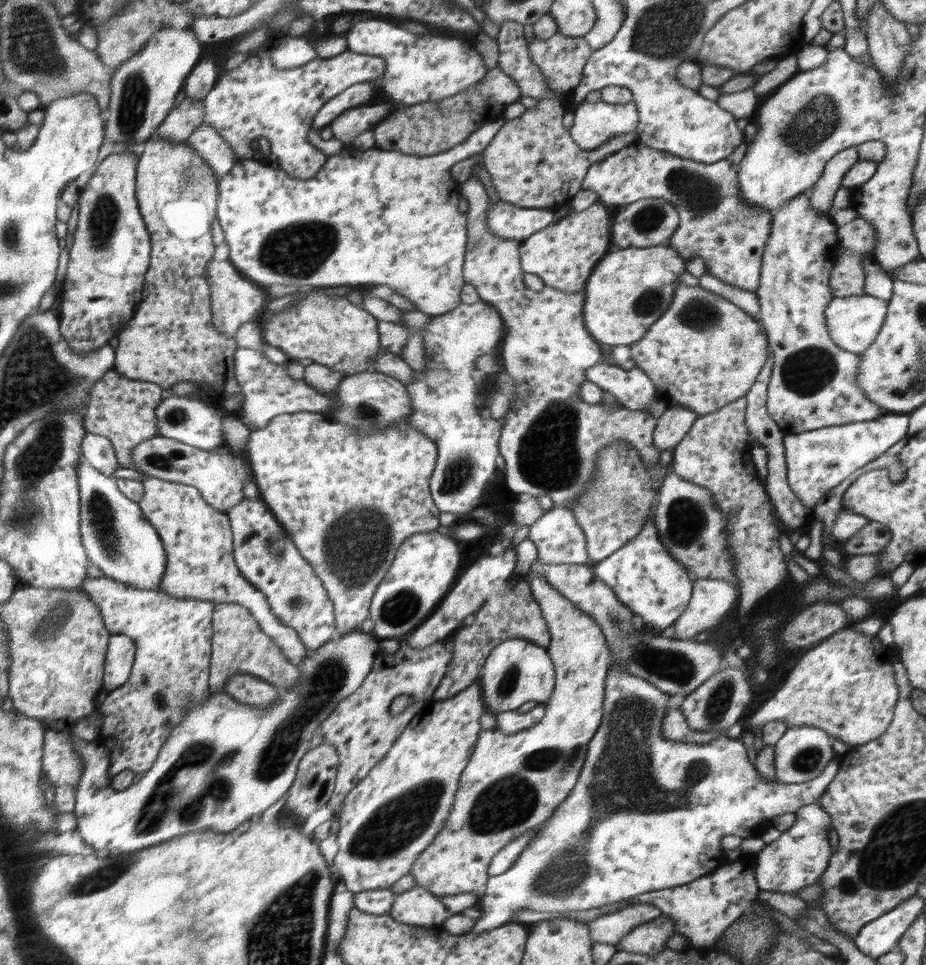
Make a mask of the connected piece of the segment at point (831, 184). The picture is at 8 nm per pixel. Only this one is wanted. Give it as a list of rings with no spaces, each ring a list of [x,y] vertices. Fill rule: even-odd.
[[[853,146],[840,151],[824,165],[820,178],[808,192],[810,204],[817,215],[831,219],[834,195],[840,190],[846,172],[858,161],[858,147]]]

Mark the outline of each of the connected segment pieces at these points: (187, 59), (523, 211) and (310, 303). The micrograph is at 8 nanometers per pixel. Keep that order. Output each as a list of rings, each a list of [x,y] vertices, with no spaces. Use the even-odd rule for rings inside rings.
[[[162,27],[147,43],[134,53],[111,76],[111,100],[106,117],[106,139],[100,158],[108,156],[111,149],[134,148],[135,142],[147,142],[156,128],[172,112],[176,94],[185,86],[184,80],[190,75],[202,56],[202,43],[194,38],[190,29]]]
[[[503,200],[487,208],[487,225],[500,238],[525,241],[554,222],[554,212],[543,208],[522,208]]]
[[[315,289],[305,293],[299,304],[268,318],[263,326],[263,338],[266,345],[284,351],[290,360],[312,360],[348,377],[372,370],[369,366],[382,350],[377,324],[376,318],[351,303],[346,295]]]

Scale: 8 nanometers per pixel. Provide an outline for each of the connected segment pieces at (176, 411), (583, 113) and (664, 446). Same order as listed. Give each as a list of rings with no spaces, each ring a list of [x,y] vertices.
[[[170,393],[169,397],[159,404],[155,415],[159,422],[160,436],[179,440],[189,444],[189,446],[206,451],[212,451],[214,448],[220,449],[220,446],[224,444],[222,414],[214,406],[210,406],[210,401],[200,402],[200,400],[189,396],[178,396]]]
[[[633,100],[622,106],[608,104],[604,101],[598,101],[596,104],[584,101],[582,106],[572,109],[572,112],[574,113],[574,123],[569,130],[571,139],[580,148],[587,151],[598,148],[613,136],[632,132],[639,123],[639,114]]]
[[[683,406],[667,407],[657,418],[652,445],[662,452],[674,449],[698,417],[699,414]]]

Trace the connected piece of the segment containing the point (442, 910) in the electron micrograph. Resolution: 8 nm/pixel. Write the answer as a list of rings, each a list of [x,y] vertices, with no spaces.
[[[414,886],[395,896],[389,915],[400,924],[430,929],[442,925],[449,912],[436,895],[421,886]]]

